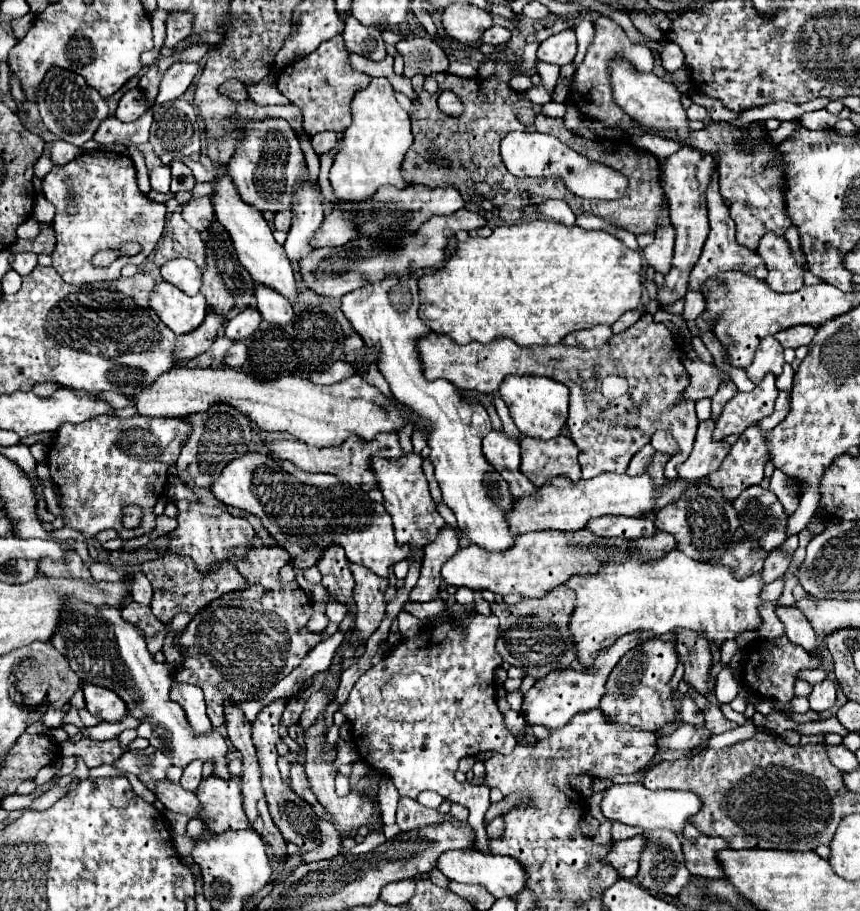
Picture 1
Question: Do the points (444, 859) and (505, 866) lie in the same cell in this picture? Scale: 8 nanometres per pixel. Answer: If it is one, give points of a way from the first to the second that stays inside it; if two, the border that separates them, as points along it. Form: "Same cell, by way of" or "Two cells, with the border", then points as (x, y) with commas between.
Same cell, by way of (461, 877)

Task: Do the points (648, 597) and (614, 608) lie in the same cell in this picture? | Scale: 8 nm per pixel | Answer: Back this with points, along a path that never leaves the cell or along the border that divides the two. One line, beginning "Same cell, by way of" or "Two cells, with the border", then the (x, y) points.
Same cell, by way of (631, 602)

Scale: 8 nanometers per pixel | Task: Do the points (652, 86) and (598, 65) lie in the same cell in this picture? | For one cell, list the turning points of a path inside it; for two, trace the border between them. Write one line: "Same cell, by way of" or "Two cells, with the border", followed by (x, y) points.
Two cells, with the border (633, 120), (627, 113), (622, 111), (621, 107), (614, 103), (609, 82), (610, 63), (615, 58), (626, 58), (638, 71), (644, 73), (652, 72)

